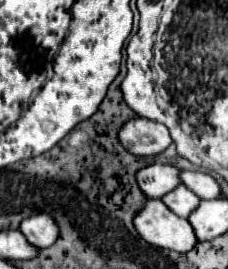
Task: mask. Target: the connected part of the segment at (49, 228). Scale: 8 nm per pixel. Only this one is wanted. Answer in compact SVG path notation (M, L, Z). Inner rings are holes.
M35 214L29 216L21 222L19 230L23 232L23 236L29 240L31 246L37 248L47 248L57 240L57 224L53 222L53 218L49 214Z

